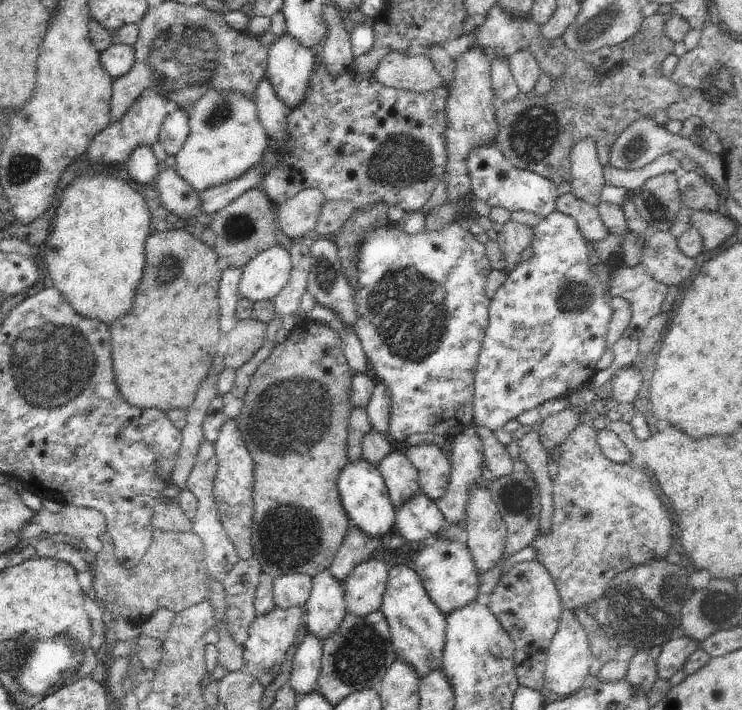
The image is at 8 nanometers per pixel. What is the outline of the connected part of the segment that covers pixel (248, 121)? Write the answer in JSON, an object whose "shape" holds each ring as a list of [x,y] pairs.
{"shape":[[[209,88],[200,100],[194,103],[189,114],[189,135],[182,150],[175,156],[175,171],[198,193],[220,185],[228,184],[244,176],[251,168],[264,160],[268,140],[262,123],[257,115],[257,106],[252,99],[246,99],[242,93],[219,91]]]}

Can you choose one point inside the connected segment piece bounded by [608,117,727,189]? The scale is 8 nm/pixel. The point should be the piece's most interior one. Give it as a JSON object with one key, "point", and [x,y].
{"point":[643,141]}

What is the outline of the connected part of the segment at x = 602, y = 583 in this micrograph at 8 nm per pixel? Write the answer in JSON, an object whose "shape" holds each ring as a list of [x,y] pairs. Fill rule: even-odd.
{"shape":[[[588,419],[561,444],[559,471],[553,480],[552,528],[548,535],[538,534],[532,544],[538,550],[539,561],[552,575],[564,608],[572,612],[606,596],[609,582],[617,574],[654,559],[664,559],[676,534],[674,519],[648,472],[633,462],[618,464],[608,460],[600,450],[597,433]]]}

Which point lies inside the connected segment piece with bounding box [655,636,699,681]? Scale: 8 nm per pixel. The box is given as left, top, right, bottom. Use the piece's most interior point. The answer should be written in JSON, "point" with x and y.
{"point":[674,654]}

